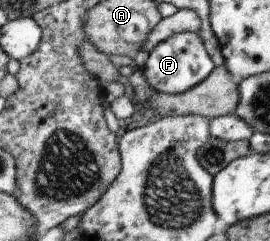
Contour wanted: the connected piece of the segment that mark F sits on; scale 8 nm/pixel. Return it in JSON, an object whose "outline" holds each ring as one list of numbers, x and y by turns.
{"outline":[[180,32,159,41,148,52,145,64,139,70,153,91,175,94,200,83,213,69,199,35,194,32]]}

